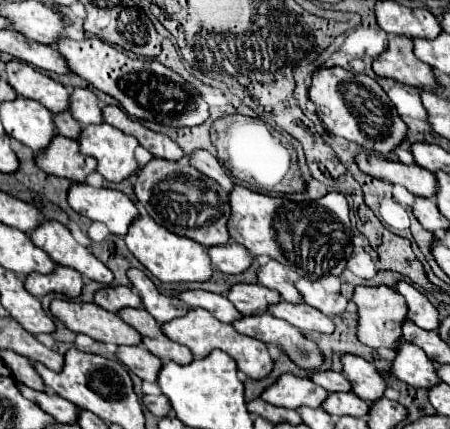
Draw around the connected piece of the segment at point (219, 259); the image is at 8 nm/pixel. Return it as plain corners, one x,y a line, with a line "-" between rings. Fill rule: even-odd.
228,242
226,246
210,246
208,256
212,264
226,274
240,274
252,262
252,256
248,254
248,250
236,242

